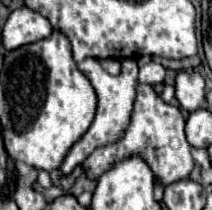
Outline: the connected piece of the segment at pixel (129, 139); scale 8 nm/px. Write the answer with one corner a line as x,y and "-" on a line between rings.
140,84
136,86
136,100
134,100
134,110
130,116
130,124
124,130
124,136
116,142
116,144
108,144
102,148
96,148
88,158
86,158
86,172
92,178
98,178
106,168
110,168
110,164
130,156
130,152
142,156
156,178
162,180
162,184
172,184
178,180
188,178
188,174
194,168
194,160
190,154
192,146
186,140
184,134
184,114
178,106
166,104
162,102
158,96
154,96
154,90
150,84

